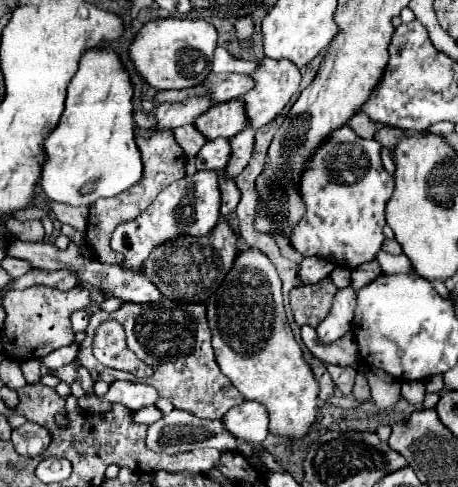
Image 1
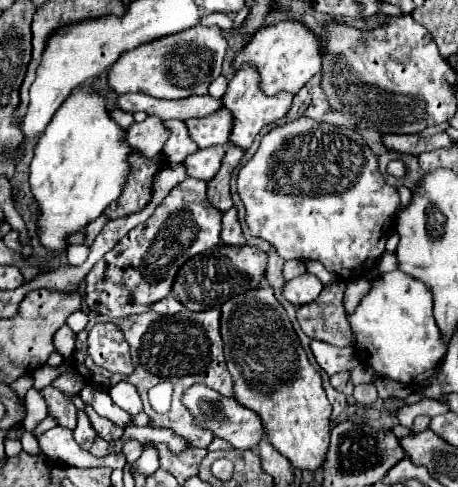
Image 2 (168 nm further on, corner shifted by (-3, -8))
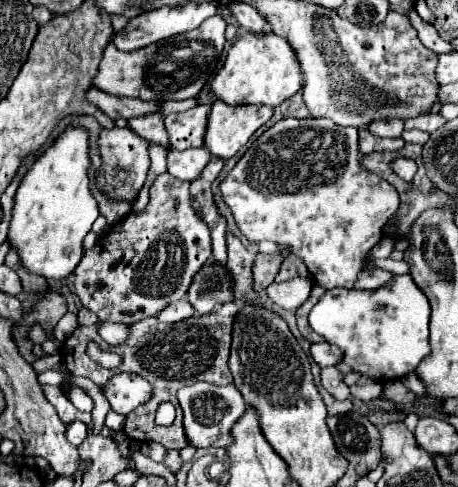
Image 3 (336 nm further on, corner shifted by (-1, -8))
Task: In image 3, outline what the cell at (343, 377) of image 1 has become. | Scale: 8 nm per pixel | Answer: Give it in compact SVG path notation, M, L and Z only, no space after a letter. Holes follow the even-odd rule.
M324 368L322 370L322 386L336 398L346 400L350 398L350 388L342 380L342 372L338 368Z

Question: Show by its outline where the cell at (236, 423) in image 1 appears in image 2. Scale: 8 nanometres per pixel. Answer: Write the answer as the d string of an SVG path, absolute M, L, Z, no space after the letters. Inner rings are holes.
M206 384L190 386L182 396L182 404L192 414L196 426L200 426L204 430L210 430L214 434L214 438L226 440L232 448L238 448L238 450L248 450L250 448L252 450L252 448L258 446L258 442L262 438L266 438L266 436L262 436L262 424L258 424L258 416L254 416L254 412L246 410L234 398L222 396L220 392L214 392L212 388L206 388Z

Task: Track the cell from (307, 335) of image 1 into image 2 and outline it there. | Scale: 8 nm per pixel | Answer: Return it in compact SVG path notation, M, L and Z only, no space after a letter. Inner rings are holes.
M312 342L310 344L312 352L314 352L314 358L316 362L320 364L320 368L332 376L332 374L338 374L342 370L352 370L358 360L356 360L356 354L354 354L354 348L338 348L338 346L330 346L330 344L322 344L322 342Z

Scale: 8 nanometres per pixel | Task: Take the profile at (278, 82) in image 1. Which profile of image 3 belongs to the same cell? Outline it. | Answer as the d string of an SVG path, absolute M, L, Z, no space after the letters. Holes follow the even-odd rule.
M216 100L212 104L208 130L204 136L206 148L218 158L232 158L250 140L250 136L272 118L272 114L274 108L264 104L230 106L222 100Z

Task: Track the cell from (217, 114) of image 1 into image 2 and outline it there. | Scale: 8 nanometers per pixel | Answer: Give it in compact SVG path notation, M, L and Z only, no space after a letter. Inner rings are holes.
M218 108L202 118L190 118L184 124L188 128L188 136L198 148L228 144L226 136L230 136L230 112L226 112L226 108Z

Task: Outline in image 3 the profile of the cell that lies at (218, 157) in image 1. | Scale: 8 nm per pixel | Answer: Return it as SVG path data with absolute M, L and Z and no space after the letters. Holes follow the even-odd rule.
M190 148L184 152L168 152L168 172L178 178L192 182L196 176L200 176L202 168L208 164L212 154L208 148Z

